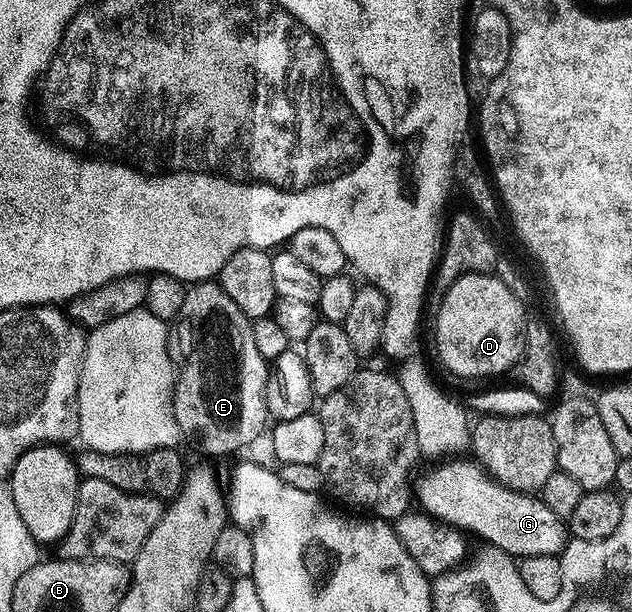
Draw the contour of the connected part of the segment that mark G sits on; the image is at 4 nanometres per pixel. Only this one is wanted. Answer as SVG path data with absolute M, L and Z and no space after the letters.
M450 460L445 464L440 464L437 470L432 470L424 479L419 479L415 487L414 494L418 499L419 509L423 513L430 514L434 518L447 523L449 526L456 527L461 532L473 530L484 539L489 545L496 547L497 550L505 550L513 558L519 560L526 556L559 556L563 554L565 546L570 541L570 535L565 519L550 512L546 508L544 499L536 494L523 494L517 490L511 490L495 482L488 476L488 471L475 461L460 462L464 460Z

